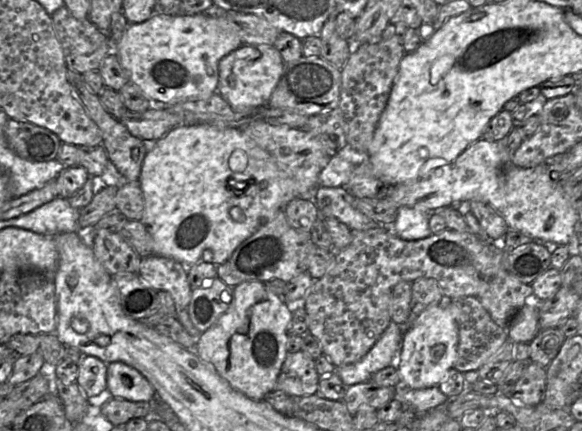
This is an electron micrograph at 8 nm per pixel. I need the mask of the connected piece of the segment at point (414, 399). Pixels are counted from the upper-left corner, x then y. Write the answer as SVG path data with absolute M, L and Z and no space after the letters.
M401 380L395 386L394 399L401 402L402 406L410 406L418 415L423 415L436 406L447 401L446 397L438 387L423 389L411 389L402 384Z

